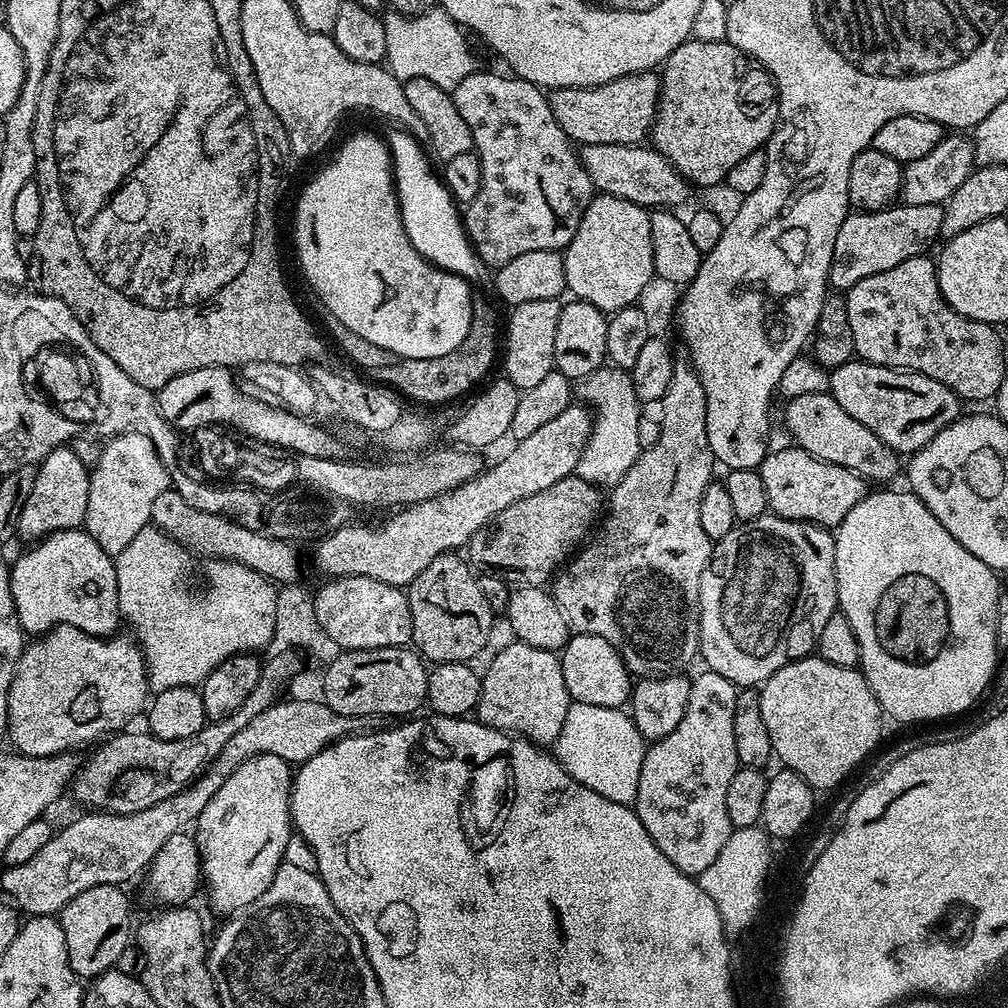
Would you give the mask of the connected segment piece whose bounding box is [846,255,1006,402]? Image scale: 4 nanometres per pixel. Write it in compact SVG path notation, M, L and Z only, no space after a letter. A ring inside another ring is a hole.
M927 255L898 262L894 270L870 274L846 292L846 318L850 318L850 334L854 334L854 350L867 364L881 364L910 372L921 372L954 390L961 401L988 400L995 397L1006 374L1004 344L995 327L958 314L944 300L936 281L936 265Z

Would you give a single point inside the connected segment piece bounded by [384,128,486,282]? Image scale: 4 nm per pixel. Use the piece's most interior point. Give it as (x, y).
(428, 210)

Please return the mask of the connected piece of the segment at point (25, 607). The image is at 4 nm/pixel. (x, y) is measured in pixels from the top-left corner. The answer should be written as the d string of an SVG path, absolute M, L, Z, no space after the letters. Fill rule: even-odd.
M83 527L71 528L70 530L62 530L61 532L51 532L50 535L44 537L43 540L33 543L29 552L24 552L15 561L10 564L12 573L12 597L14 598L14 606L18 614L18 622L24 627L25 633L43 634L55 624L69 624L70 626L78 626L78 630L82 630L91 636L103 636L105 638L113 635L117 631L116 628L122 624L122 617L117 609L118 602L118 586L116 585L116 566L113 557L106 554L106 550L102 550L102 546L98 546L98 542L94 542L94 538L90 538L90 534L84 531Z

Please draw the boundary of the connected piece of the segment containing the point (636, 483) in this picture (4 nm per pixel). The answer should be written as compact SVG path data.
M677 359L672 381L663 400L659 401L659 408L661 412L660 433L657 434L656 441L649 448L647 445L641 451L634 464L626 470L625 476L611 489L610 494L612 494L612 497L609 500L607 497L606 511L603 513L594 535L559 569L558 575L550 584L551 594L556 599L558 607L563 610L569 625L577 633L585 632L586 634L594 634L598 638L606 638L606 642L610 642L617 648L621 658L628 664L629 672L636 678L659 678L669 674L680 674L685 671L684 667L692 659L695 661L699 657L700 629L698 627L698 616L694 609L698 604L698 582L706 570L708 560L712 557L714 547L714 541L706 534L706 530L702 530L702 518L700 517L700 505L698 503L698 494L706 491L710 483L708 475L711 474L712 468L708 463L714 460L713 445L712 448L708 445L708 423L710 423L708 403L706 402L706 390L700 381L700 375L696 373L696 369L692 367L687 359Z

